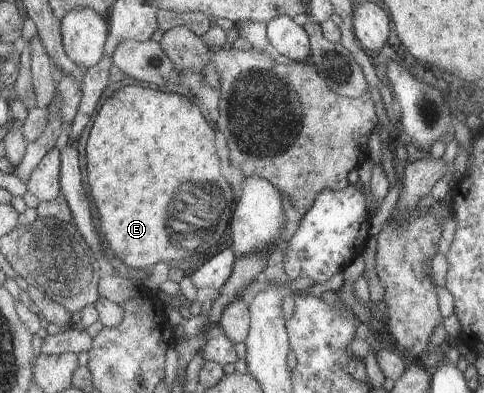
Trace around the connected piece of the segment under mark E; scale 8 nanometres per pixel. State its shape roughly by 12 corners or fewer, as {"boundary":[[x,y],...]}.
{"boundary":[[125,86],[85,147],[128,271],[207,251],[233,194],[199,106]]}

